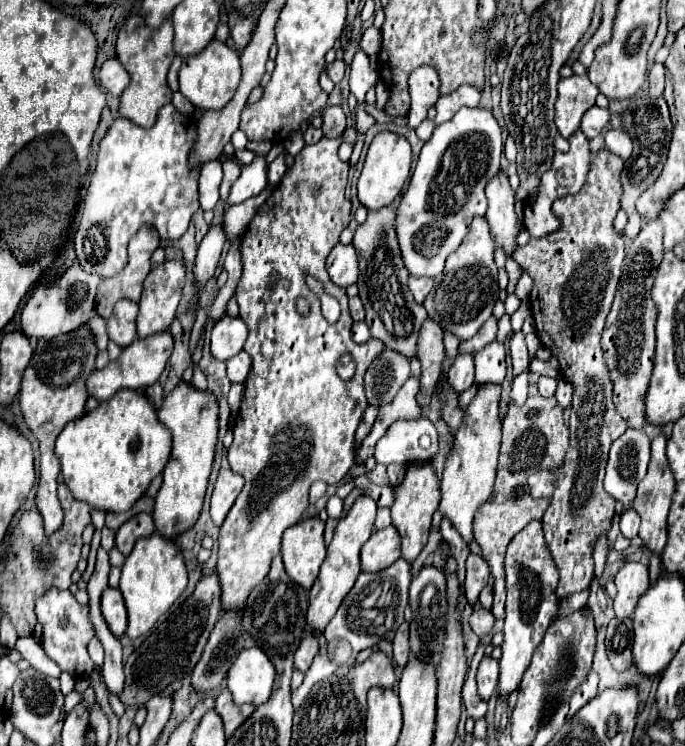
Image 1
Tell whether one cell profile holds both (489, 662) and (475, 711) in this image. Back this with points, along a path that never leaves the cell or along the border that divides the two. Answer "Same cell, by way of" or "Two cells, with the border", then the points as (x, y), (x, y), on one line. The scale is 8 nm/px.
Two cells, with the border (485, 656), (483, 657), (483, 659), (481, 659), (481, 663), (479, 663), (479, 668), (477, 669), (477, 689), (479, 697), (483, 701), (487, 702)

